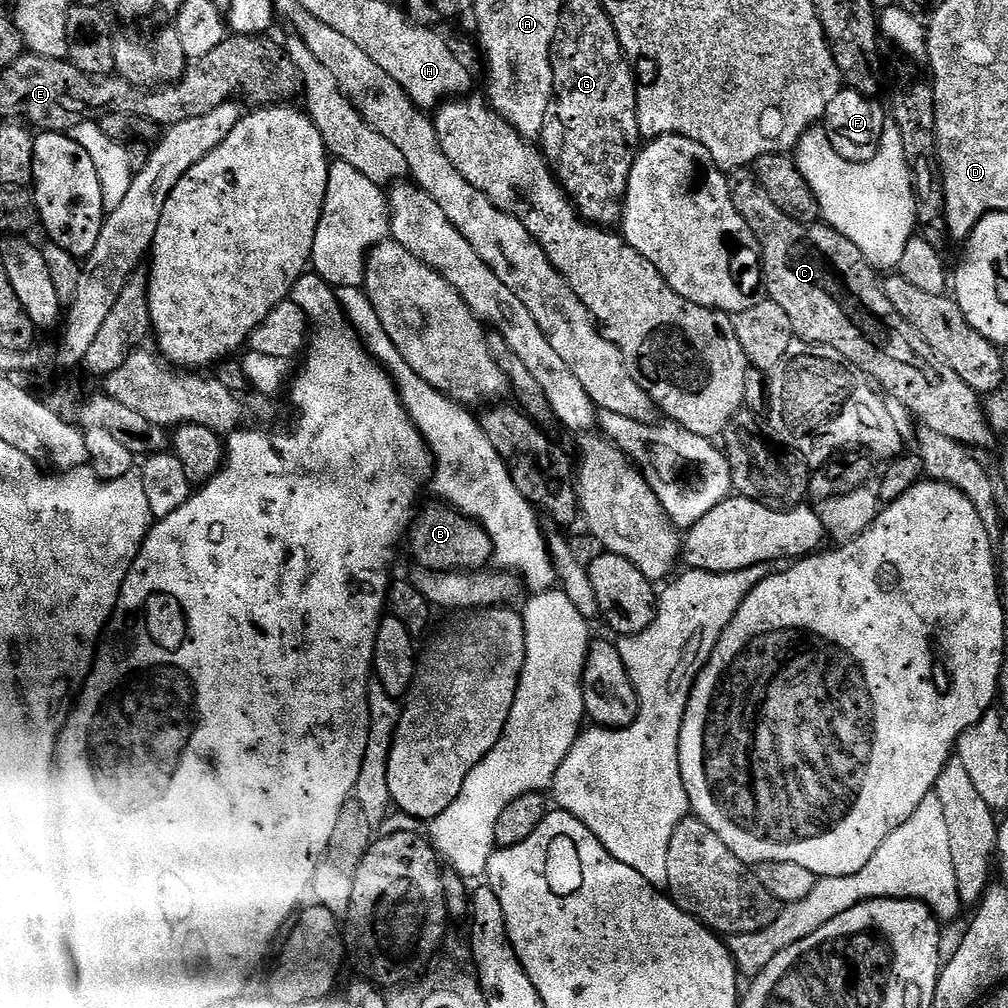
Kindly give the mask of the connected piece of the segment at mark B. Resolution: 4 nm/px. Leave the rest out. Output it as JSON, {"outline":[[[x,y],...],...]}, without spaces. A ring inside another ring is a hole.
{"outline":[[[447,502],[440,504],[425,503],[417,511],[414,523],[410,528],[410,544],[416,547],[416,552],[428,564],[437,568],[479,569],[479,564],[493,559],[492,539],[488,529],[479,520],[460,512]]]}

